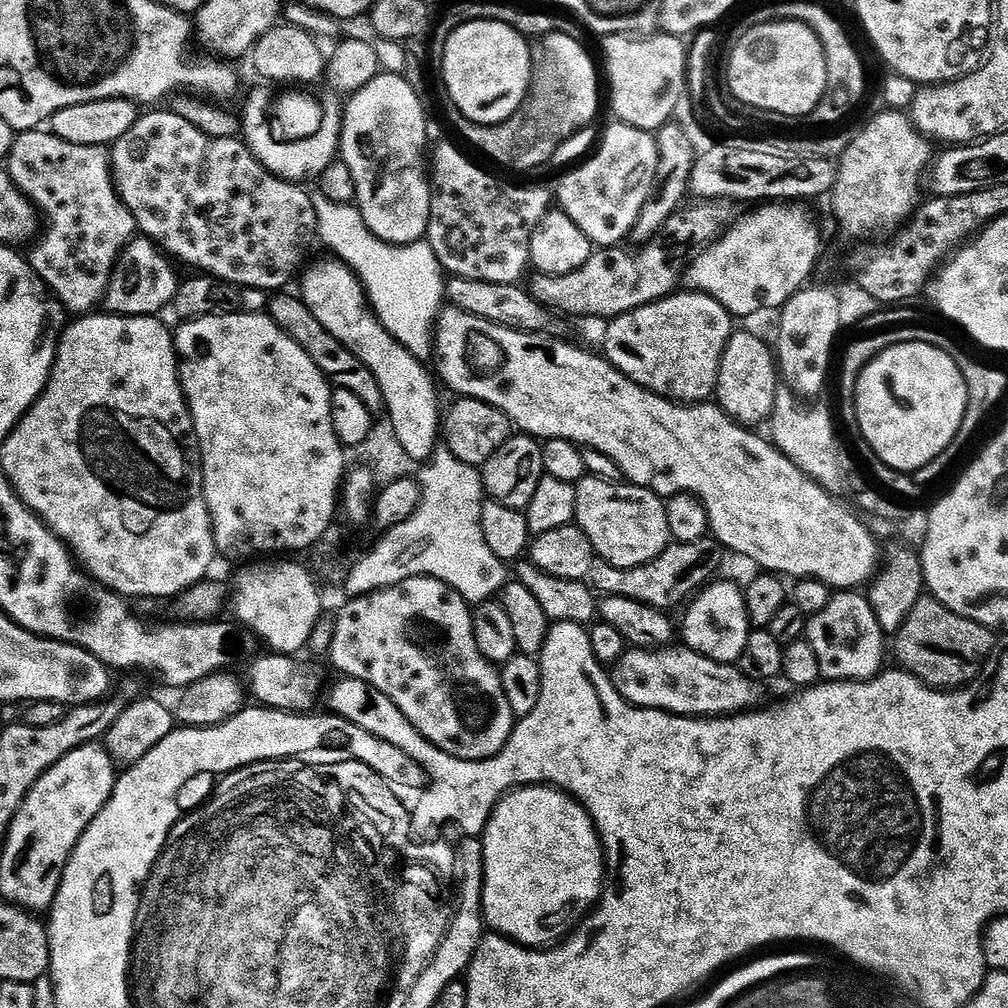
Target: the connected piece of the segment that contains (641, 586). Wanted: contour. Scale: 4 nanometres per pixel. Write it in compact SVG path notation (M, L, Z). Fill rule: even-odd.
M706 535L698 538L698 542L669 543L662 555L637 568L616 568L596 558L592 561L590 584L597 593L606 596L634 598L634 602L642 602L651 608L672 610L683 596L691 597L717 575L715 572L720 568L720 552L720 541Z

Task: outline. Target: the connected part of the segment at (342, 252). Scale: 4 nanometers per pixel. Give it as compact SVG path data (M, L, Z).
M322 195L315 197L314 210L319 243L324 243L332 251L329 253L360 280L380 325L416 357L431 357L434 352L434 325L446 304L446 273L427 239L415 240L413 244L388 244L367 228L359 208L352 204L335 204Z

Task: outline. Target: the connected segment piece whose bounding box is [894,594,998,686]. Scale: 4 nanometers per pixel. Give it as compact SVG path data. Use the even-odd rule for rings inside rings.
M930 594L914 602L914 610L906 614L906 622L895 632L894 640L899 667L933 686L951 685L948 683L952 680L952 660L984 660L987 656L989 659L998 647L998 636L993 629L954 614L954 610Z

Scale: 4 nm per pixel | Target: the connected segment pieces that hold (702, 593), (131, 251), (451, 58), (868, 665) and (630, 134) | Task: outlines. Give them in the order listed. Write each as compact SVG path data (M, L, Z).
M719 580L695 593L691 601L693 604L684 616L683 643L706 658L714 658L714 662L736 664L742 658L742 650L746 650L746 638L750 631L744 590L739 583Z
M134 238L125 246L116 262L116 271L108 283L108 292L102 304L109 313L117 316L156 316L176 299L182 276L176 273L177 265L162 251L159 244L147 238Z
M472 20L450 34L442 73L442 82L462 115L476 124L504 123L522 106L531 86L531 47L522 33L509 25Z
M837 591L822 611L808 617L806 638L814 646L814 654L818 654L824 680L868 680L885 667L886 634L878 626L878 618L874 618L867 595L859 591Z
M612 122L612 125L604 132L604 137L600 140L600 149L589 158L585 164L577 166L573 172L568 172L560 180L560 185L554 188L554 196L558 201L559 207L569 216L569 218L576 223L578 230L582 230L582 234L586 234L586 238L590 238L593 245L599 246L600 248L615 248L625 243L632 233L632 228L636 225L638 220L638 214L642 214L642 206L646 202L646 198L650 194L650 190L654 186L654 178L656 177L656 171L658 170L658 146L656 145L656 137L651 132L643 132L638 130L634 126L629 124L621 124L619 122Z

